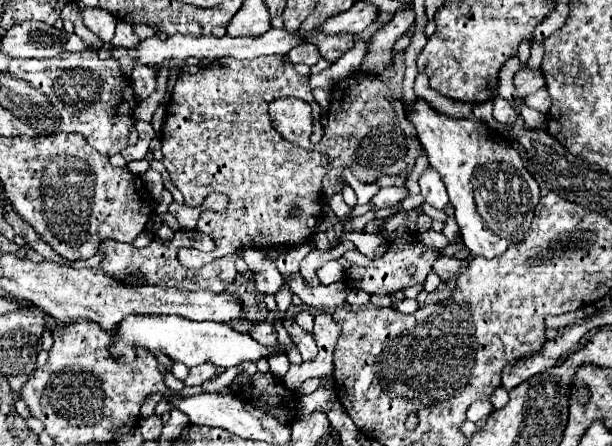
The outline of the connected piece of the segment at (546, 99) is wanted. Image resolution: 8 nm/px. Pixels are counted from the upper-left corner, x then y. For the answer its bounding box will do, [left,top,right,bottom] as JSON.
[524,90,550,114]

